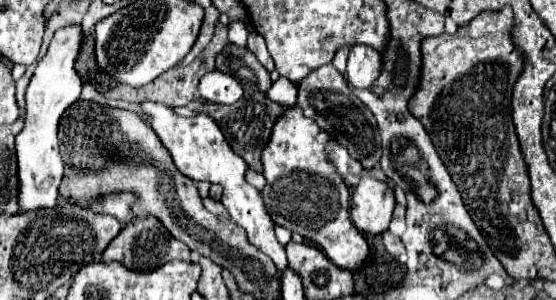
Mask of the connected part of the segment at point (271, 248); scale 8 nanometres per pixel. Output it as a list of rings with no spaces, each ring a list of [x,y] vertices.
[[[143,102],[141,108],[149,118],[149,126],[159,136],[163,146],[169,150],[177,170],[191,180],[207,180],[211,184],[223,186],[221,202],[229,216],[247,232],[249,242],[257,246],[263,254],[267,254],[275,262],[277,270],[283,270],[287,266],[287,258],[285,248],[275,238],[275,224],[263,204],[259,190],[249,186],[245,180],[245,160],[231,150],[217,124],[213,124],[207,114],[199,114],[195,118],[180,118],[170,107],[158,102]]]

